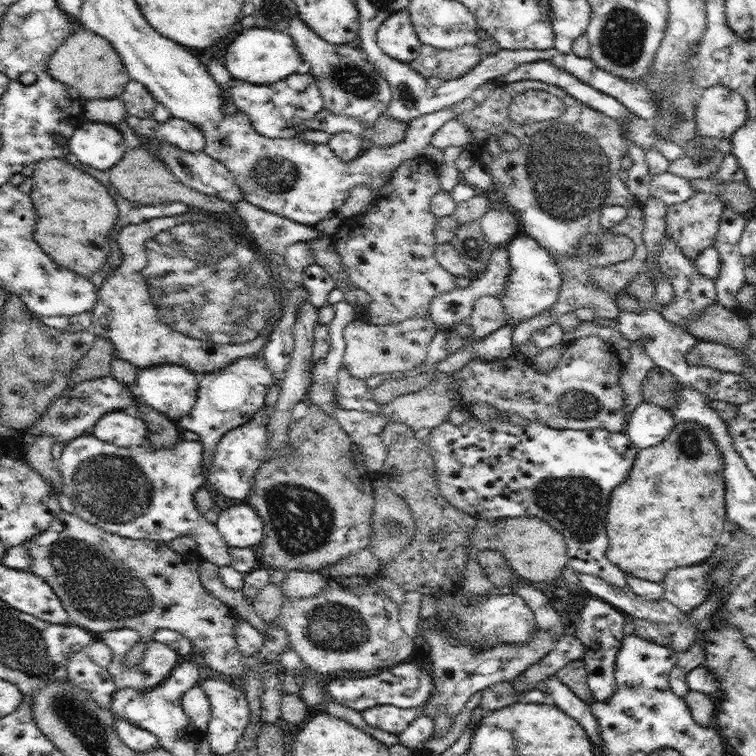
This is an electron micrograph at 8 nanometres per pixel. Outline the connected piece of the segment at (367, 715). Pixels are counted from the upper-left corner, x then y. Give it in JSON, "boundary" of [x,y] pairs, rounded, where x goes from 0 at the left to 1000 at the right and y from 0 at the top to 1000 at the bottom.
{"boundary":[[[500,931],[484,937],[478,943],[491,962],[528,972],[542,962],[550,948],[556,947],[558,938],[558,935],[536,938],[517,931]]]}

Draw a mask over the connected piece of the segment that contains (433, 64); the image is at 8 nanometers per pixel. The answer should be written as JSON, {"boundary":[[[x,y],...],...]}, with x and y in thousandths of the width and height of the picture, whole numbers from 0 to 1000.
{"boundary":[[[616,58],[590,66],[575,66],[561,60],[557,71],[542,85],[562,104],[575,101],[587,107],[614,101],[628,90],[640,73],[634,60]]]}

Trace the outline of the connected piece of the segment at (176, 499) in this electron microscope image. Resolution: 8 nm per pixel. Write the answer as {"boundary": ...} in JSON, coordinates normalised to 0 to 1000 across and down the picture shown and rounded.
{"boundary":[[[122,574],[90,583],[75,610],[75,619],[83,635],[83,651],[95,661],[98,677],[119,693],[167,712],[194,716],[225,717],[233,710],[243,712],[249,708],[258,712],[263,737],[270,737],[272,742],[290,750],[302,749],[306,747],[302,730],[304,722],[291,709],[287,696],[265,680],[255,660],[259,648],[272,640],[266,603],[269,590],[265,583],[249,583],[243,579],[230,593],[202,593],[193,583],[180,593],[164,593],[132,582]]]}

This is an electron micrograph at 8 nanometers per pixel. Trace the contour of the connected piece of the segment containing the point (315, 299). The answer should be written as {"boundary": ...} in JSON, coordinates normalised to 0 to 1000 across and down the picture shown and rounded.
{"boundary":[[[411,349],[394,366],[409,389],[409,399],[418,407],[435,399],[435,389],[443,382],[444,370],[426,352]]]}

